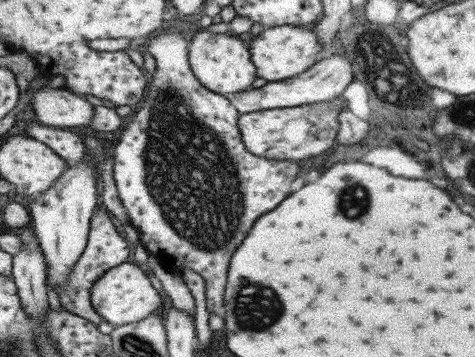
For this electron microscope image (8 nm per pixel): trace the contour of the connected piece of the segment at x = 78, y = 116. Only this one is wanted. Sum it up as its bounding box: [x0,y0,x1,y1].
[28,85,96,129]

